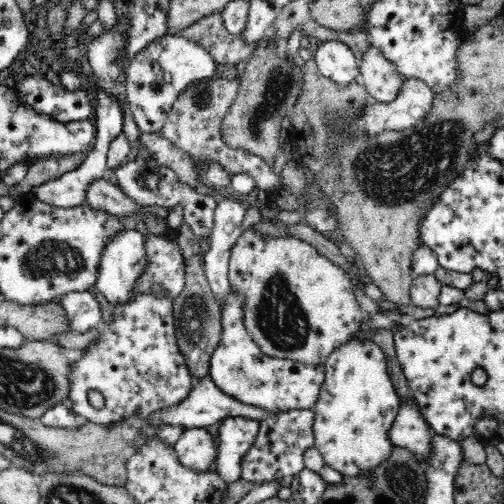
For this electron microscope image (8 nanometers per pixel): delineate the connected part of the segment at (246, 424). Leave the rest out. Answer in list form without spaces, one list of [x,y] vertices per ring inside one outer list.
[[[246,416],[223,419],[219,427],[219,443],[214,467],[228,483],[242,478],[243,456],[259,436],[258,420]]]

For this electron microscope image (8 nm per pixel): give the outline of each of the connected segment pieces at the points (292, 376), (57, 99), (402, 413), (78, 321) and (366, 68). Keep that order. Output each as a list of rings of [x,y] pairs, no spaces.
[[[232,288],[226,296],[226,304],[220,310],[221,334],[219,346],[210,361],[209,378],[226,395],[239,400],[245,406],[268,412],[286,412],[294,409],[312,409],[318,400],[326,379],[324,363],[302,364],[298,361],[272,357],[258,348],[243,321],[243,302],[234,295]]]
[[[30,74],[15,82],[20,97],[34,105],[40,113],[47,113],[58,121],[86,120],[93,116],[92,102],[84,90],[68,91],[62,85],[54,85],[42,74]]]
[[[413,396],[404,400],[391,426],[391,443],[395,447],[404,447],[412,451],[416,461],[424,465],[433,451],[431,438],[434,434],[431,426],[419,411],[419,406]]]
[[[88,291],[68,294],[58,303],[70,315],[72,327],[83,329],[83,332],[90,328],[99,328],[103,322],[100,304]]]
[[[372,39],[361,54],[359,78],[378,103],[392,102],[404,82],[395,64],[374,45]]]

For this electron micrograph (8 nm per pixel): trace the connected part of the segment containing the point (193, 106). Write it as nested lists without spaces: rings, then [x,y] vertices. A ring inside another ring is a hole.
[[[240,75],[233,80],[216,77],[208,82],[198,82],[188,86],[167,114],[166,122],[160,133],[176,148],[189,152],[193,158],[202,160],[202,162],[212,159],[233,174],[242,174],[242,172],[249,174],[260,190],[272,192],[280,186],[279,175],[274,165],[270,165],[260,156],[248,153],[246,149],[230,148],[223,141],[221,132],[223,118],[227,115],[239,90]]]

